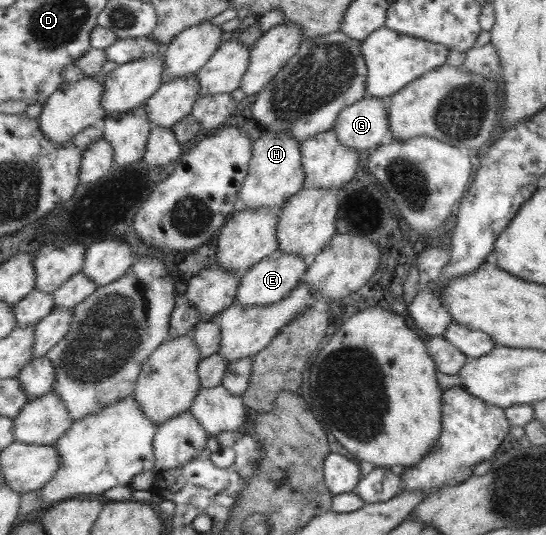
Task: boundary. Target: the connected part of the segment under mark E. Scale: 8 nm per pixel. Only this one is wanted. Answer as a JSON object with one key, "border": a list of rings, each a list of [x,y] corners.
{"border":[[[283,250],[275,252],[268,259],[257,263],[247,276],[242,278],[238,294],[239,304],[246,307],[267,306],[288,298],[307,278],[309,267],[301,255],[292,255]]]}

